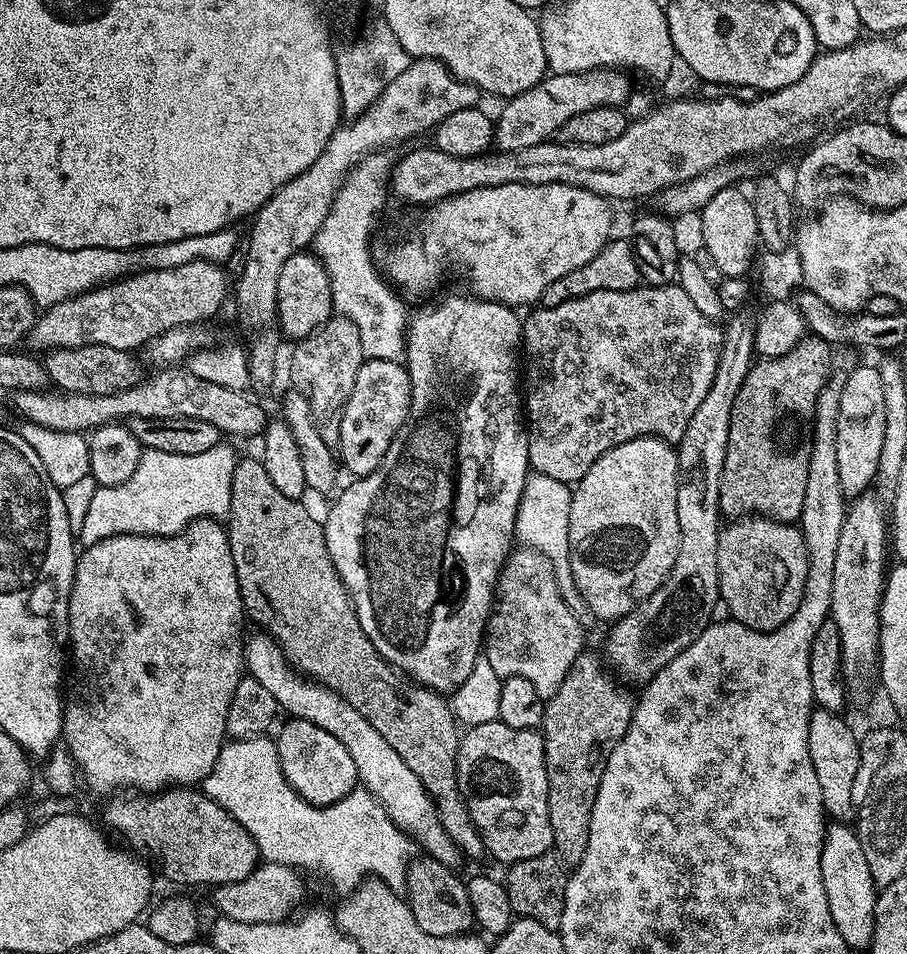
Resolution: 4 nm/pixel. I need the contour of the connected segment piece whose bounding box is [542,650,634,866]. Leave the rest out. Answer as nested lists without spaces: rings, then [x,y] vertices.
[[[581,652],[562,686],[547,697],[544,705],[542,735],[552,848],[565,866],[580,864],[586,854],[586,842],[590,842],[590,814],[594,810],[594,798],[598,798],[602,770],[606,770],[614,746],[622,742],[634,707],[633,701],[628,701],[616,689],[617,683],[609,676],[601,657],[591,656],[590,652]]]

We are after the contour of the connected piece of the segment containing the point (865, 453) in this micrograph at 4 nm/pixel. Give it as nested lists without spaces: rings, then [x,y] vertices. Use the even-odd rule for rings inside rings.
[[[879,367],[856,368],[847,373],[838,410],[838,478],[845,497],[855,498],[873,487],[882,438],[886,435],[886,398],[882,398]]]

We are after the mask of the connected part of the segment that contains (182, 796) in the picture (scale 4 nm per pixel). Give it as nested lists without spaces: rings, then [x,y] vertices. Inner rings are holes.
[[[177,786],[159,794],[136,794],[133,800],[116,800],[108,808],[107,827],[121,832],[133,849],[145,848],[160,859],[164,872],[176,884],[212,884],[219,886],[230,882],[242,882],[261,863],[262,857],[255,838],[228,813],[215,804],[203,791],[192,786]]]

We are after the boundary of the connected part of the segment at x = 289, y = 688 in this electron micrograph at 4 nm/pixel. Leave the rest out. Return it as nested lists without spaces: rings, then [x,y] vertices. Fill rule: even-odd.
[[[249,635],[244,646],[247,675],[262,682],[262,686],[274,694],[277,709],[281,713],[289,712],[287,715],[291,719],[316,724],[326,730],[326,734],[338,738],[338,742],[342,742],[342,746],[346,746],[346,751],[354,758],[359,783],[383,806],[388,817],[408,835],[413,845],[420,847],[421,844],[424,847],[421,849],[427,855],[433,856],[450,869],[459,869],[462,861],[460,847],[450,838],[446,826],[442,826],[436,804],[418,780],[418,774],[414,774],[414,770],[410,770],[410,766],[398,758],[394,746],[390,746],[390,742],[386,742],[386,738],[382,738],[382,734],[378,734],[378,730],[374,730],[374,726],[370,726],[370,722],[366,722],[366,718],[358,714],[354,706],[350,706],[350,702],[340,699],[338,694],[322,684],[309,682],[297,672],[271,635],[256,635],[260,636]]]

